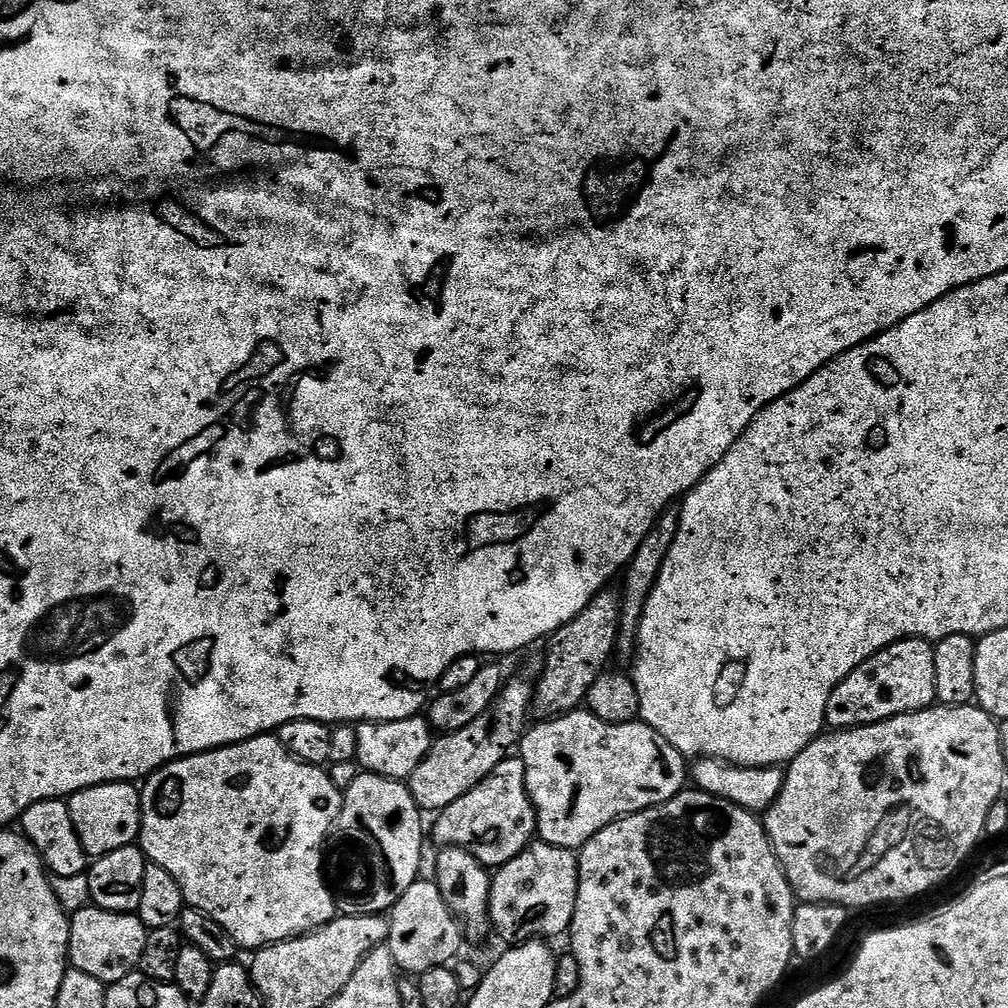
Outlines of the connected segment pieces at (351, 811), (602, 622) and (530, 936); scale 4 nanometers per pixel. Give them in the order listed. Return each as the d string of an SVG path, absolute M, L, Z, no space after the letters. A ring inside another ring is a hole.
M361 771L360 776L354 778L354 783L342 795L344 805L340 808L339 831L343 834L360 836L360 840L368 840L368 844L372 844L372 852L376 852L376 860L380 860L380 868L388 872L392 888L400 888L401 894L406 894L406 890L410 890L412 883L421 875L420 859L424 856L424 836L426 840L426 824L424 828L423 820L425 817L414 802L407 783L391 780L373 772Z
M605 590L599 592L566 626L553 632L547 641L548 653L544 656L544 677L534 684L532 706L535 715L540 718L565 716L567 712L575 712L584 704L590 686L609 667L608 659L613 659L616 650L616 633L620 631L619 591Z
M533 842L523 848L510 862L500 865L492 876L492 889L488 899L488 915L491 927L504 940L525 944L527 940L539 940L548 936L560 936L569 931L574 918L574 906L578 898L577 853L570 848L559 848L553 844Z

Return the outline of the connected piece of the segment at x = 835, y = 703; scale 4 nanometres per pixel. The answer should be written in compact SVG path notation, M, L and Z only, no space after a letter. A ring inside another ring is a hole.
M899 640L886 646L878 654L874 654L862 666L858 666L830 694L830 702L826 702L826 724L829 729L860 728L864 724L877 724L902 714L920 712L924 708L933 707L937 703L934 686L934 647L926 640Z

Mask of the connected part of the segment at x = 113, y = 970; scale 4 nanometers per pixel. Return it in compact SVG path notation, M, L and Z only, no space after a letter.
M89 906L71 913L68 925L70 926L68 959L71 967L82 970L82 974L90 974L90 978L98 978L107 986L139 969L150 931L140 921L139 915L131 912L111 912Z

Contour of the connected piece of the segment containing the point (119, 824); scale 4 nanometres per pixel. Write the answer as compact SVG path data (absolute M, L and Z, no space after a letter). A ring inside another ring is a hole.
M135 783L99 784L67 797L70 818L74 818L74 830L78 830L78 838L82 842L89 857L105 856L114 850L122 850L122 846L136 844L140 839L140 788Z

